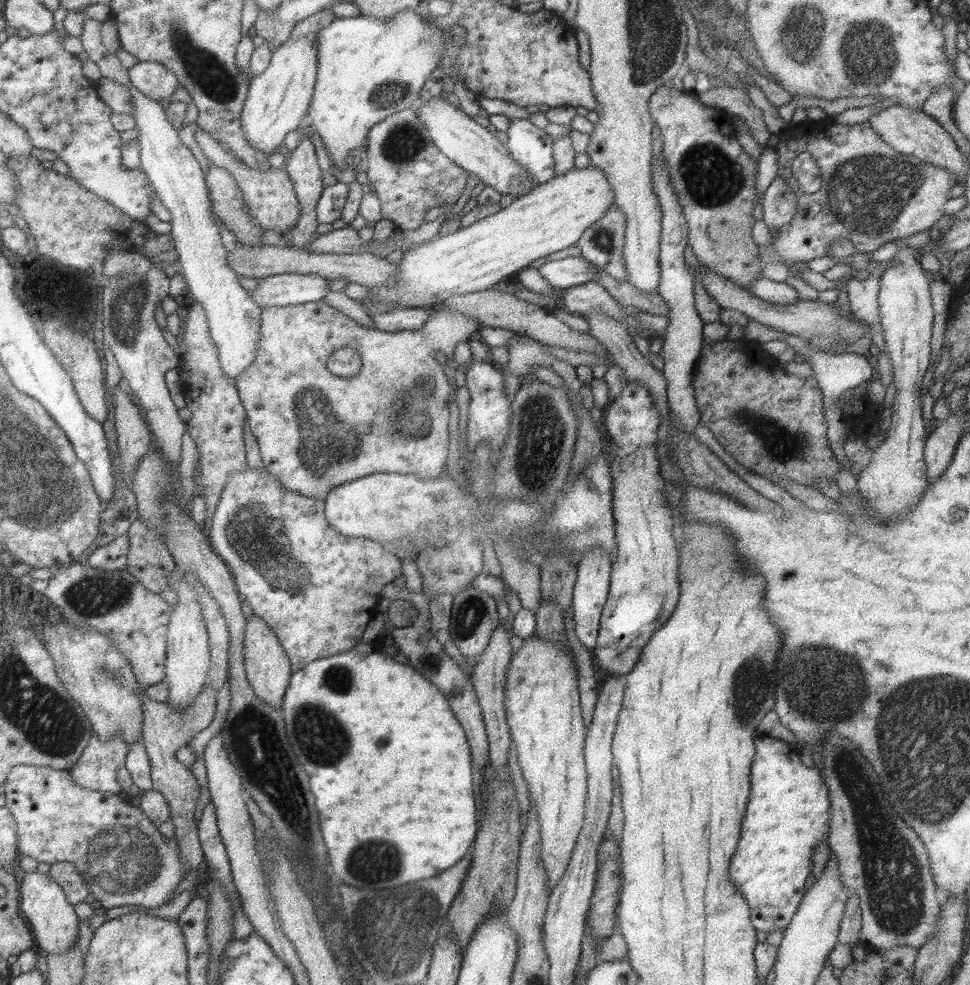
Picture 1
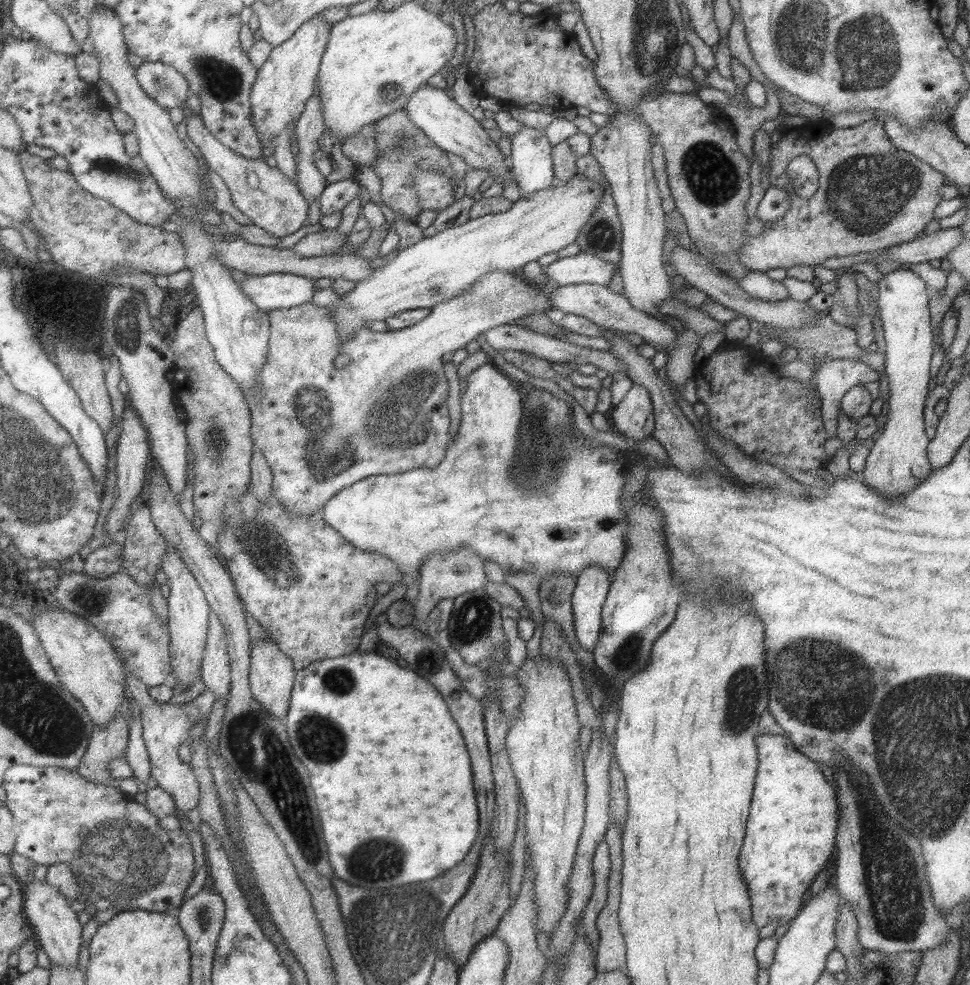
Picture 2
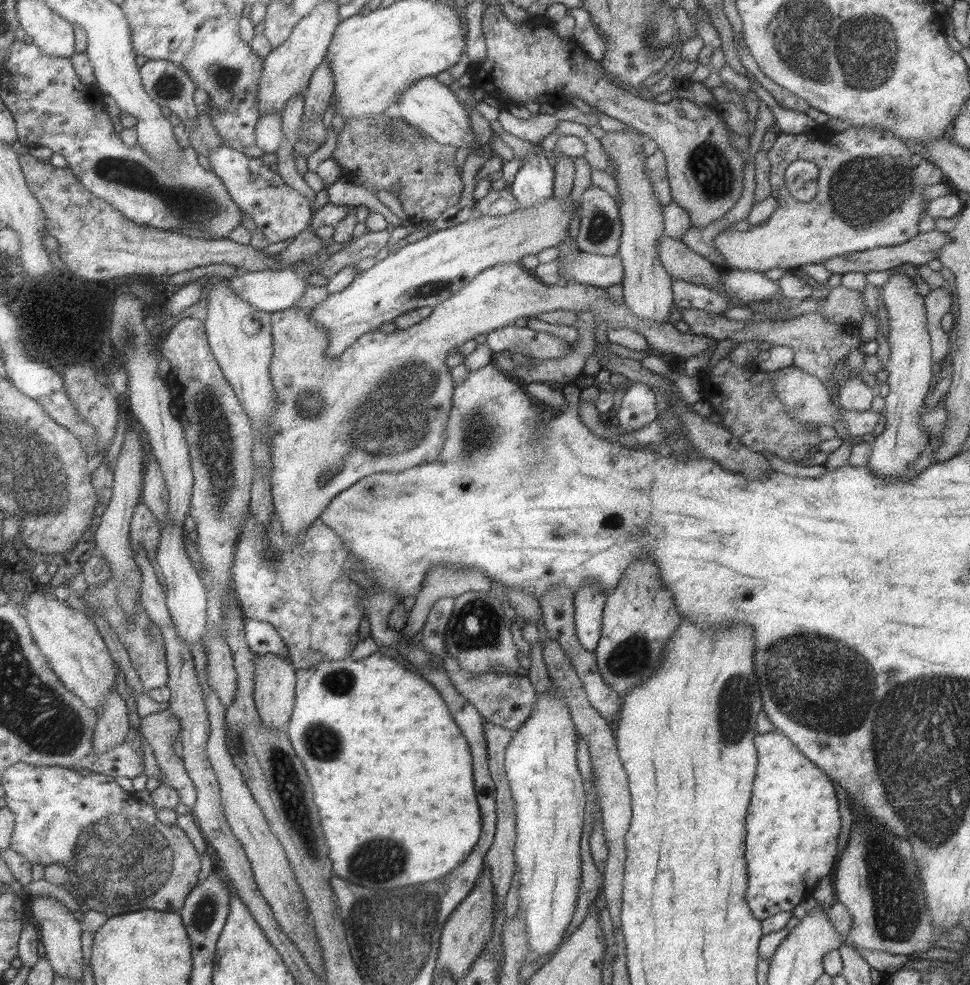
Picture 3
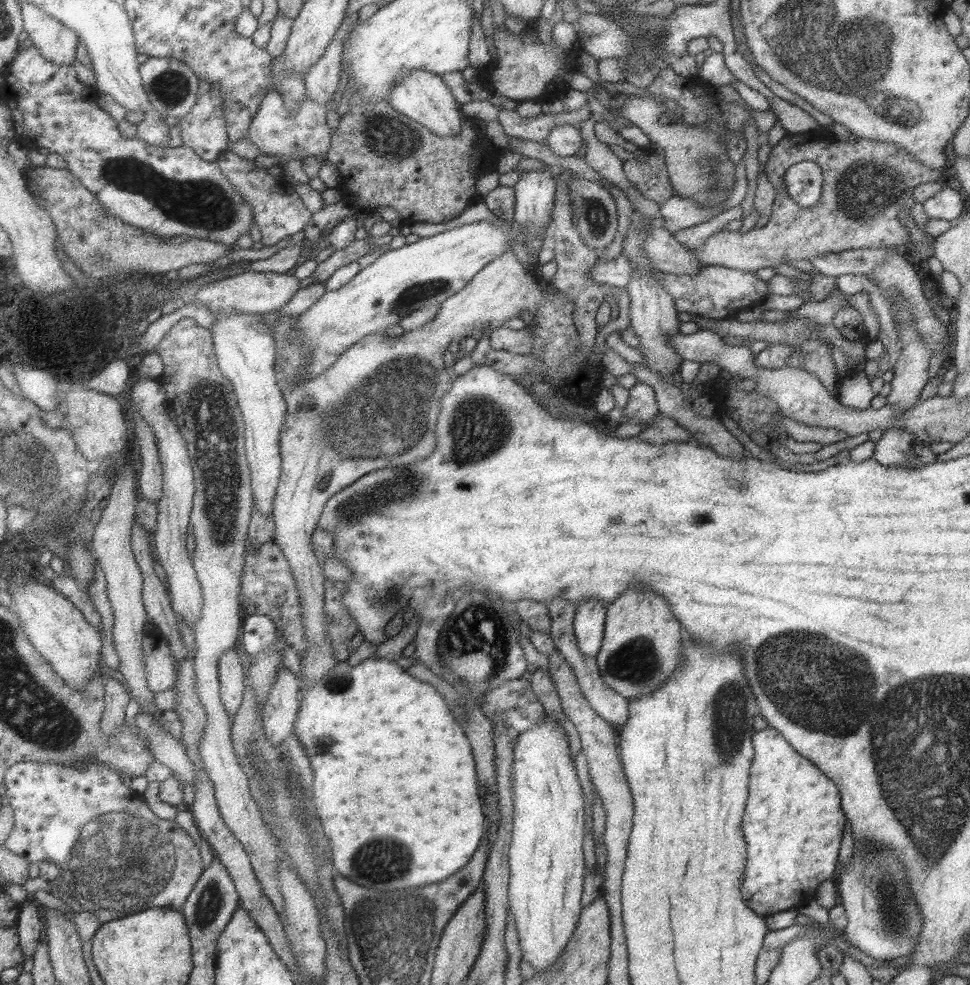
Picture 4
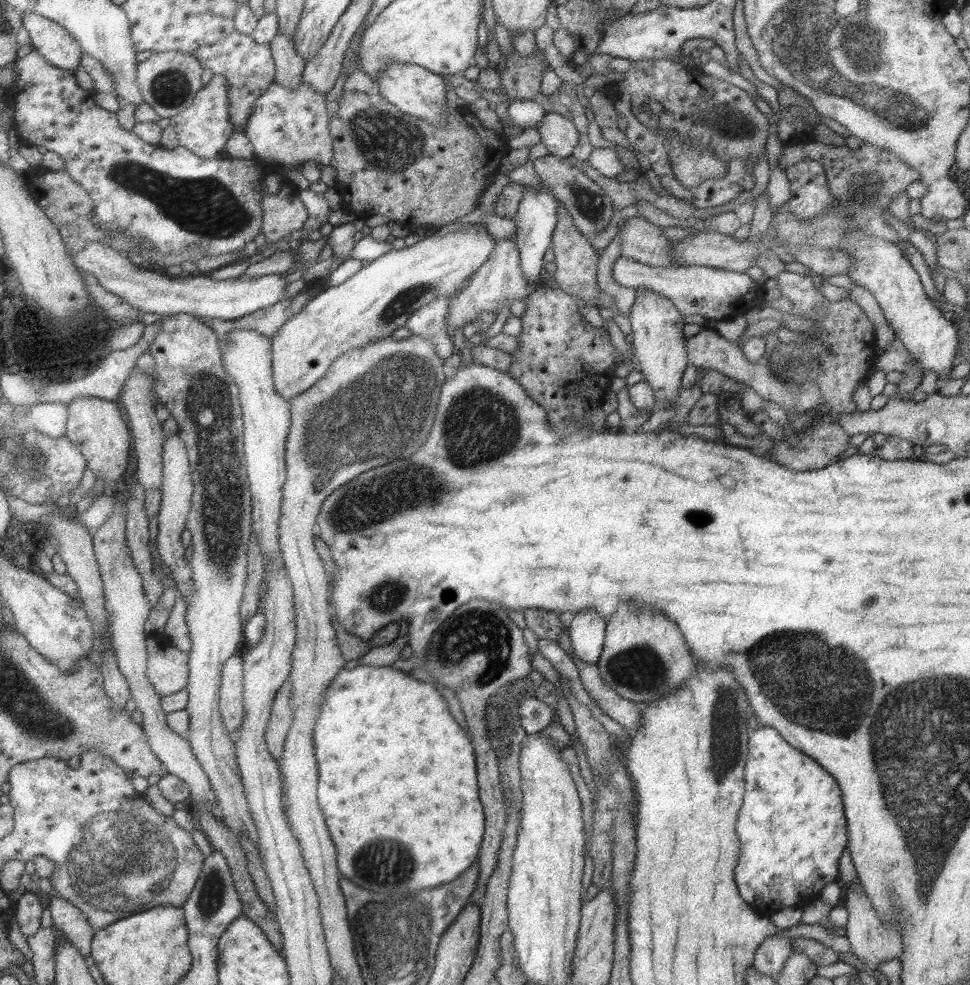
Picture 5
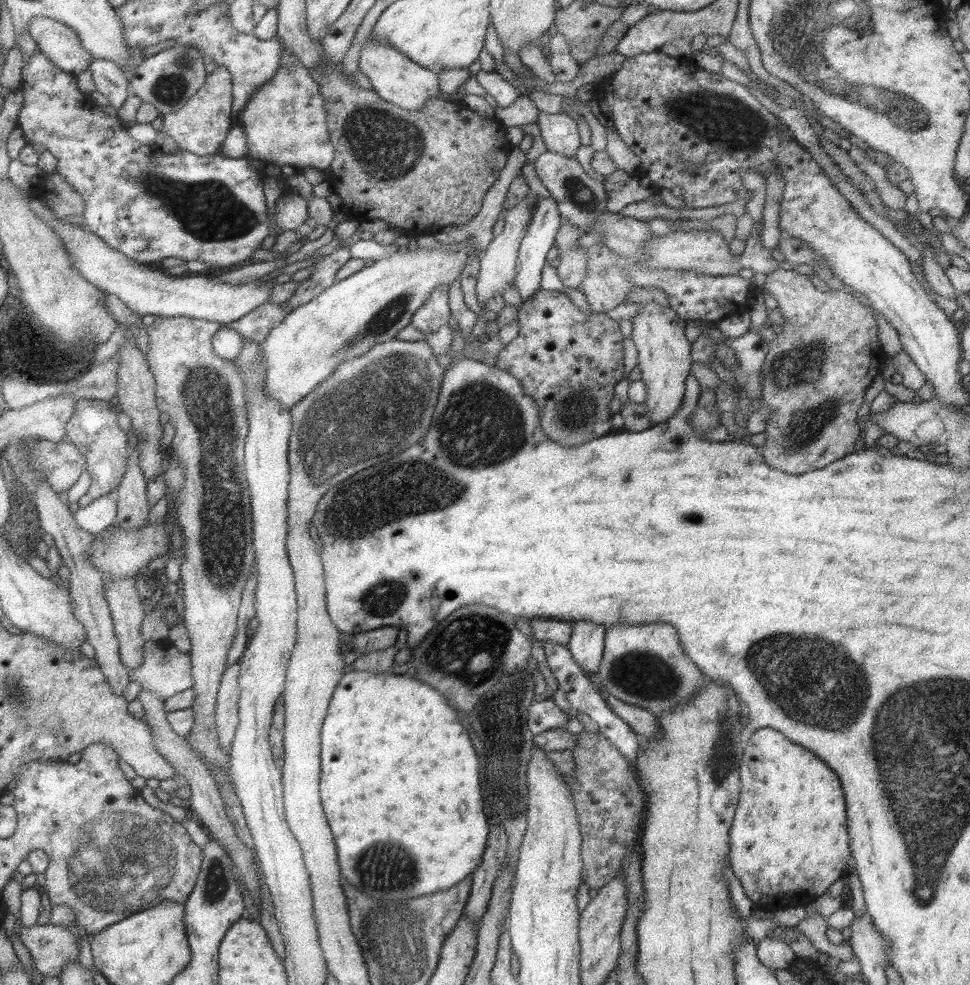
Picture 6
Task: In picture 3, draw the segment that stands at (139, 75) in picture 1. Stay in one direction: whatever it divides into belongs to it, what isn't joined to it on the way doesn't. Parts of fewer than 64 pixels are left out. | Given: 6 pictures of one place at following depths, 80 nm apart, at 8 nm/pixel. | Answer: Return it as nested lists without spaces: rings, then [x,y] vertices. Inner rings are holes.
[[[147,60],[142,66],[138,67],[140,79],[145,93],[157,103],[166,113],[174,112],[180,119],[180,126],[185,130],[194,124],[198,118],[199,107],[193,105],[193,93],[195,85],[187,76],[187,73],[176,64],[167,60]],[[223,144],[214,146],[206,156],[213,174],[216,174],[228,190],[231,200],[242,214],[247,214],[255,223],[257,232],[268,243],[279,242],[299,234],[312,220],[308,200],[287,185],[276,171],[268,169],[261,158],[248,157]]]

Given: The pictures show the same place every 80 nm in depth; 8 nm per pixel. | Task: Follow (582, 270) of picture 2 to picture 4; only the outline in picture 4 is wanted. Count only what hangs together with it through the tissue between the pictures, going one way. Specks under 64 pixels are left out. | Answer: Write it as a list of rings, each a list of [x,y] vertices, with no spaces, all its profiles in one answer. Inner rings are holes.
[[[621,253],[610,260],[602,259],[599,256],[595,264],[589,269],[588,276],[599,286],[609,285],[624,289],[631,273],[635,273],[632,270],[632,264]]]

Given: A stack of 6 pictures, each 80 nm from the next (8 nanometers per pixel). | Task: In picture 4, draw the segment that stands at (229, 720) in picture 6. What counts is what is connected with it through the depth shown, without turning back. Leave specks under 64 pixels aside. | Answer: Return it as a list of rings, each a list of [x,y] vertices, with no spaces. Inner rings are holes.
[[[235,649],[225,651],[217,659],[217,678],[220,701],[231,720],[240,705],[244,689],[244,672]]]

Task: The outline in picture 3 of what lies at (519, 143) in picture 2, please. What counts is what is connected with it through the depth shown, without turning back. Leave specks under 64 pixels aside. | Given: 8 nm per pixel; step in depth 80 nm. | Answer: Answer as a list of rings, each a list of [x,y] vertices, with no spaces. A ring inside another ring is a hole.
[[[541,141],[531,143],[534,149],[530,153],[515,156],[522,163],[515,173],[510,193],[519,208],[527,208],[553,195],[554,168],[544,153]]]

